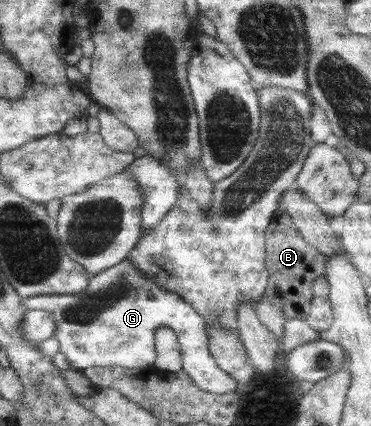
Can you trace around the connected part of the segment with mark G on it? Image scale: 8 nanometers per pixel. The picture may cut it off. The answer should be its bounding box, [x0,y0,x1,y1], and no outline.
[23,260,239,393]

